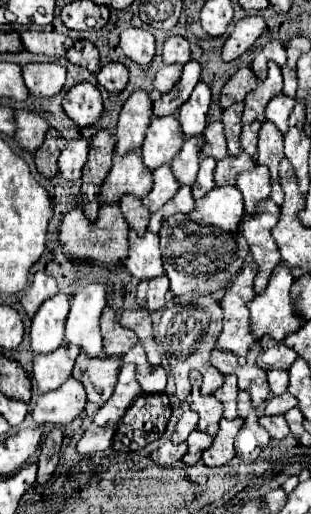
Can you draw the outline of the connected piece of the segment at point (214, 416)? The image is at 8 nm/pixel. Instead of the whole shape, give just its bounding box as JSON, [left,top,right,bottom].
[190,382,222,436]

